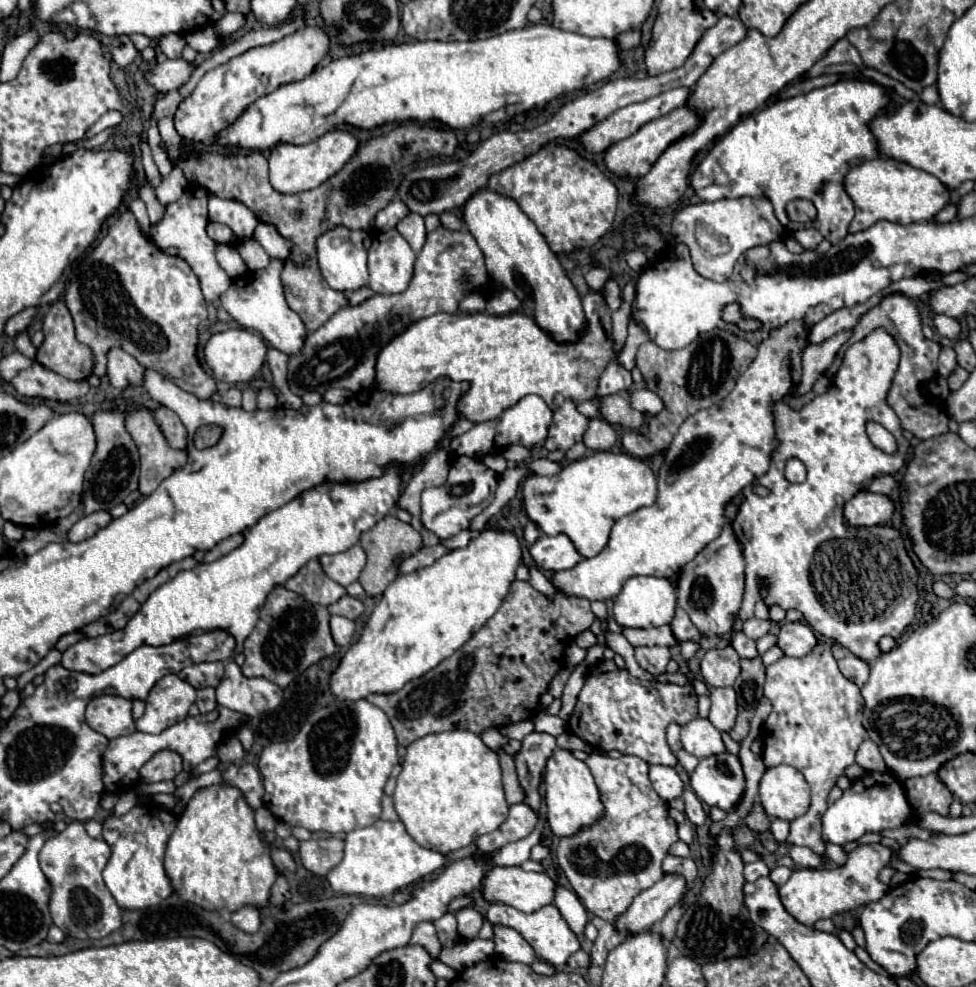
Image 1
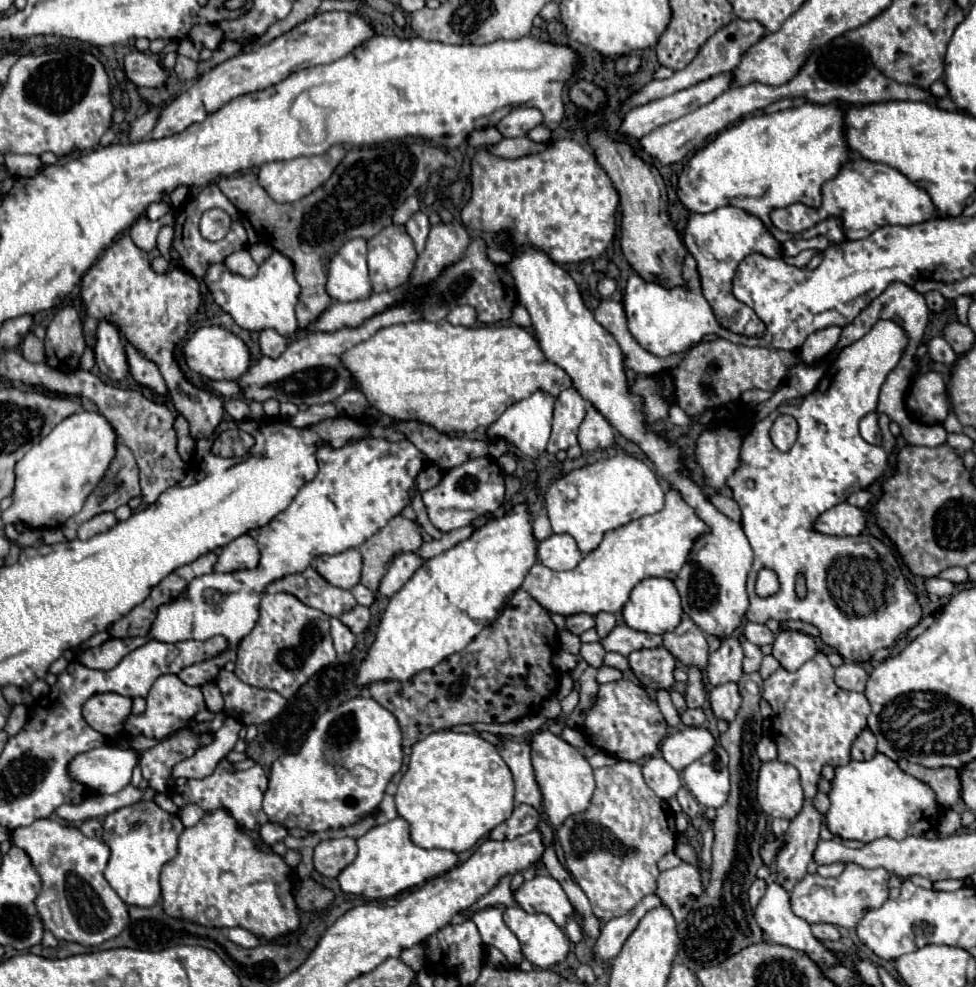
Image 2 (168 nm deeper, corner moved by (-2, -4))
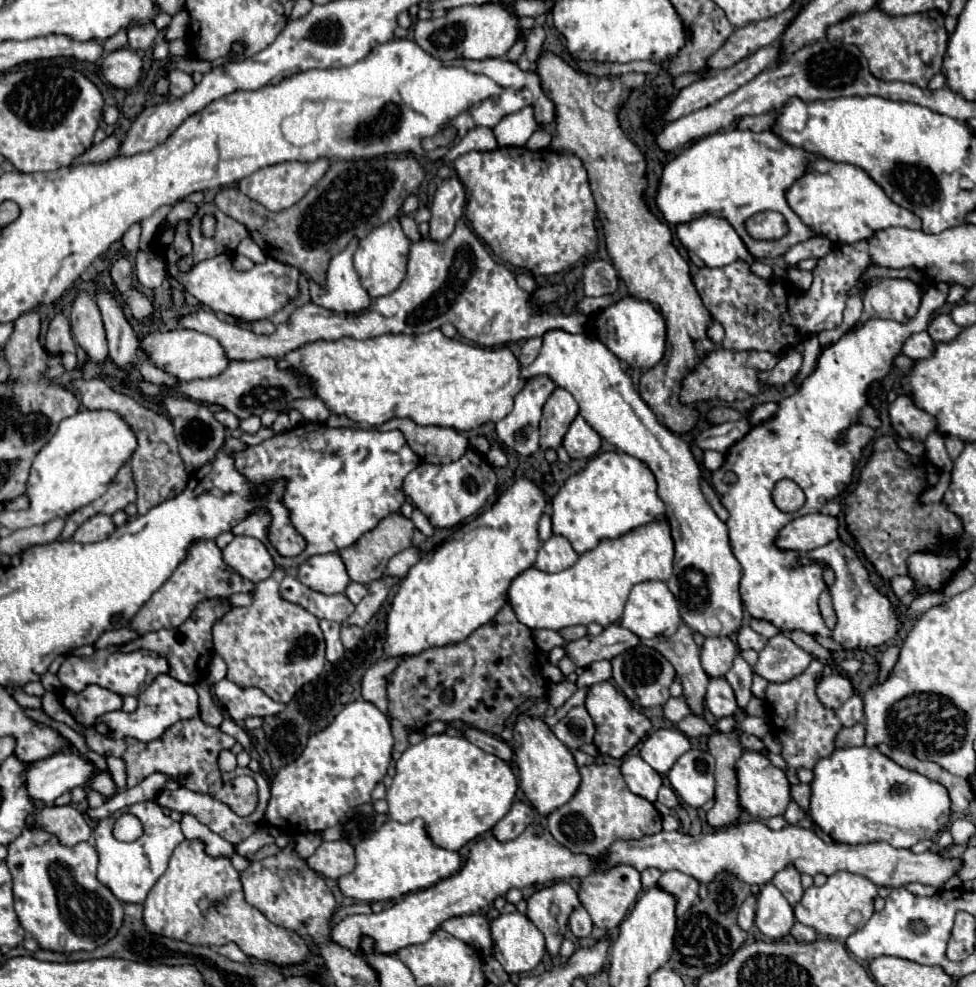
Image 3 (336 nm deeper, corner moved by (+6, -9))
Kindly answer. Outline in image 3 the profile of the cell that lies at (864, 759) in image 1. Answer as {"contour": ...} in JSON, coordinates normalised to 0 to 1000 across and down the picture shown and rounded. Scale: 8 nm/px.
{"contour":[[[878,732],[876,736],[870,738],[862,738],[858,748],[856,748],[856,756],[884,756],[886,752],[886,736],[882,732]]]}

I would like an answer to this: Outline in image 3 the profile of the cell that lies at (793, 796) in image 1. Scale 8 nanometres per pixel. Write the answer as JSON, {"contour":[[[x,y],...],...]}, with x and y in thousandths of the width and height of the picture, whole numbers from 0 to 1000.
{"contour":[[[761,762],[761,766],[755,770],[753,776],[755,782],[755,800],[757,800],[757,813],[759,819],[763,819],[772,829],[792,829],[792,827],[800,827],[806,819],[806,815],[810,813],[810,794],[804,786],[804,782],[800,778],[794,778],[786,766],[782,766],[780,762]]]}

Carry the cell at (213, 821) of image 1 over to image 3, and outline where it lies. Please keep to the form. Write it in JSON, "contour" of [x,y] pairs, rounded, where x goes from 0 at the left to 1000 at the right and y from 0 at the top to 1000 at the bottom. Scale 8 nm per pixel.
{"contour":[[[190,851],[179,859],[173,879],[149,910],[147,936],[155,946],[198,958],[231,958],[241,954],[253,969],[284,979],[310,977],[321,969],[308,948],[282,938],[269,924],[251,914],[245,883],[233,869],[214,869],[206,853],[198,851]]]}

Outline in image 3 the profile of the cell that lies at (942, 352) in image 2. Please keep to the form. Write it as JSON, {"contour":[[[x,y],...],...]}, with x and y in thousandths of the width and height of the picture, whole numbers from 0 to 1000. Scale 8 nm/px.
{"contour":[[[946,334],[946,336],[940,336],[935,340],[931,340],[925,351],[923,351],[923,359],[931,361],[933,365],[946,365],[946,363],[952,363],[954,357],[956,357],[956,351],[958,347],[952,342],[952,338]]]}

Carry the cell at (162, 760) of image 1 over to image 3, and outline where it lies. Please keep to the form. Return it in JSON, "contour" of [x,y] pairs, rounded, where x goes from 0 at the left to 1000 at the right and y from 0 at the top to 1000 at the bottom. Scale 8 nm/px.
{"contour":[[[204,725],[194,729],[183,729],[175,738],[169,740],[169,744],[157,752],[142,752],[138,748],[126,748],[126,750],[114,750],[110,746],[103,746],[93,736],[83,736],[85,748],[91,756],[91,760],[103,764],[106,768],[120,766],[130,776],[130,798],[140,796],[144,790],[155,786],[157,782],[165,782],[179,790],[183,796],[190,796],[198,802],[216,804],[220,811],[233,815],[243,827],[255,827],[263,819],[263,794],[258,786],[248,785],[244,788],[244,794],[226,790],[226,782],[222,778],[222,766],[226,760],[239,758],[243,752],[241,748],[228,744],[224,738],[210,734]]]}

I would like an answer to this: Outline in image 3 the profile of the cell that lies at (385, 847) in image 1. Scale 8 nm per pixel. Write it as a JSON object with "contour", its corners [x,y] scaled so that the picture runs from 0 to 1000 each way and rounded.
{"contour":[[[431,829],[417,835],[397,831],[394,837],[390,837],[390,841],[382,845],[382,849],[376,849],[374,853],[368,853],[364,857],[364,867],[366,877],[362,883],[347,890],[347,900],[353,908],[368,914],[390,914],[411,910],[419,904],[435,902],[472,879],[470,863],[446,857]]]}

